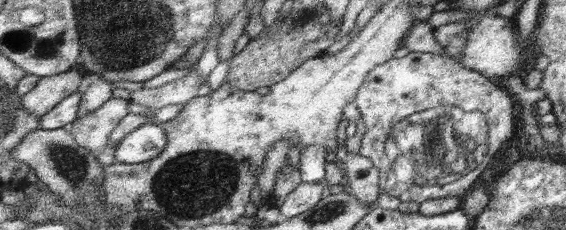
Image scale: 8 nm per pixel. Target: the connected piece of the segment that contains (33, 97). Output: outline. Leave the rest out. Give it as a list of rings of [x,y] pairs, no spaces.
[[[70,70],[48,77],[41,77],[33,90],[23,95],[25,111],[33,116],[41,116],[55,108],[65,97],[77,92],[86,70]]]

